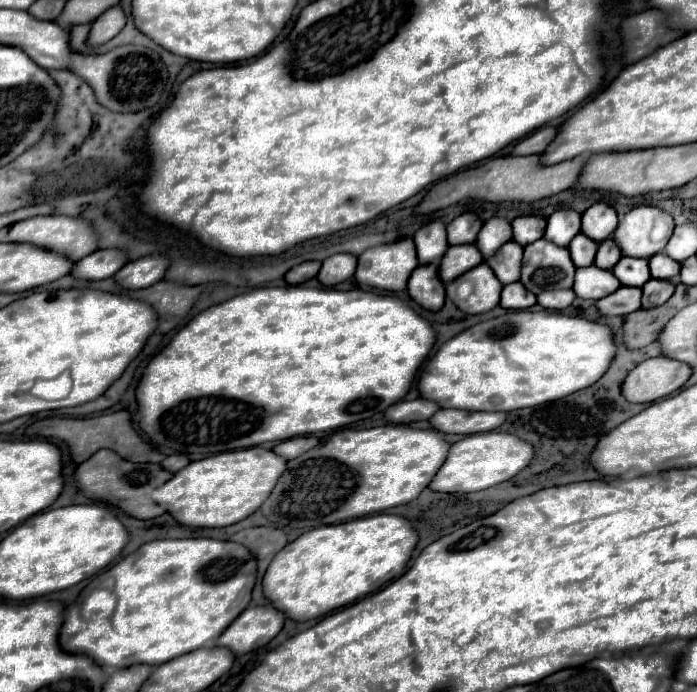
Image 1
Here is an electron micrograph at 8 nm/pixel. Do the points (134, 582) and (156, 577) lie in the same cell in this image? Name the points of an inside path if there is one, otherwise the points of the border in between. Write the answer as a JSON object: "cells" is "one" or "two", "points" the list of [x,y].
{"cells":"one","points":[[145,580]]}

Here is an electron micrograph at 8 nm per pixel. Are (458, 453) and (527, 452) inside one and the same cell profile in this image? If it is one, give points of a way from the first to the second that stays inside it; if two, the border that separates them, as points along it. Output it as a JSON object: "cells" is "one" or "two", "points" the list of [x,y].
{"cells":"one","points":[[457,451],[481,441]]}

